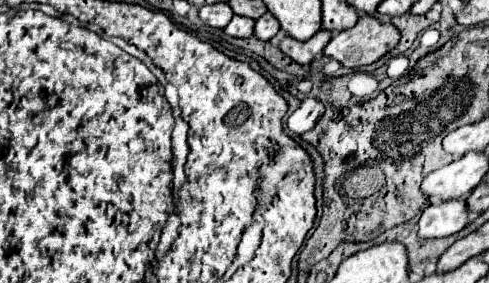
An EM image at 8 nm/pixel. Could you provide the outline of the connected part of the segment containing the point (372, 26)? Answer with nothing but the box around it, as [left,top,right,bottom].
[324,16,400,68]

